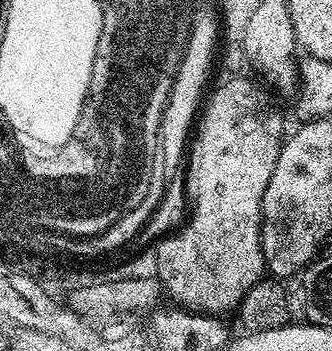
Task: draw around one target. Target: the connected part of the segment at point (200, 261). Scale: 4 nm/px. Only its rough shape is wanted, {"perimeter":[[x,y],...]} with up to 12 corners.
{"perimeter":[[258,81],[210,90],[189,212],[154,246],[182,308],[238,310],[264,276],[283,117]]}

